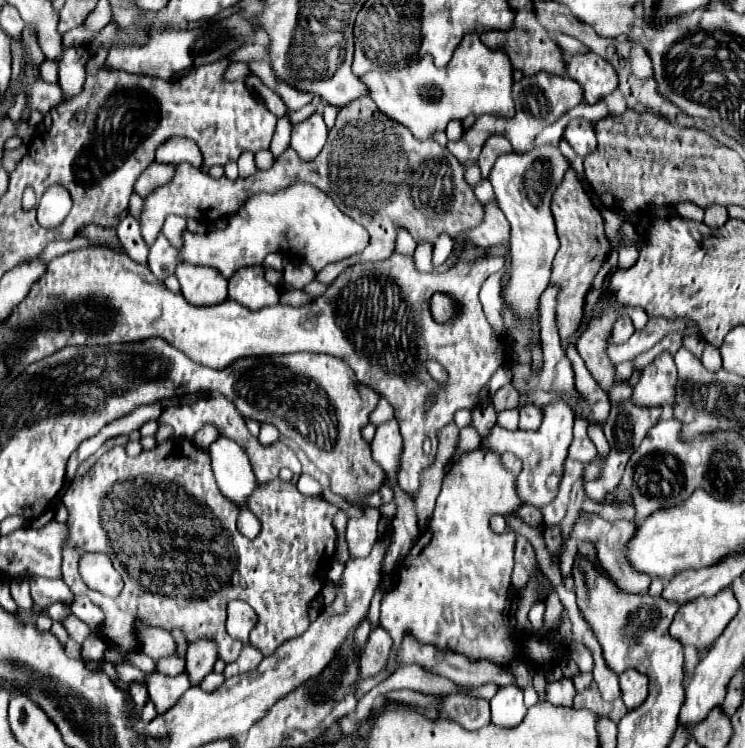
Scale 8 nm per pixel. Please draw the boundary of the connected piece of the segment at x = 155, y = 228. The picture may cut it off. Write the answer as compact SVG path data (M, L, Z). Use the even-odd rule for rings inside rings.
M286 149L276 163L262 173L256 173L254 177L248 179L238 179L238 181L230 181L228 177L220 177L220 179L212 179L208 173L202 173L200 169L196 169L190 163L180 163L176 165L176 177L172 179L172 183L158 187L154 193L150 193L144 199L144 207L142 207L142 215L140 215L140 225L142 225L142 237L148 245L154 243L158 231L162 229L164 219L172 213L172 215L182 215L182 217L194 217L196 219L196 209L198 209L198 217L202 213L202 217L206 221L214 221L222 215L232 215L238 211L238 207L252 195L252 193L260 193L260 191L268 191L272 193L274 189L284 189L284 177L298 181L298 171L300 165L304 165L306 161L300 161L298 153L294 149Z

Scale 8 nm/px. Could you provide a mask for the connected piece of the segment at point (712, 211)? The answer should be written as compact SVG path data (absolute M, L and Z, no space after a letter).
M708 205L706 207L706 217L704 223L710 227L722 227L728 221L728 207L724 205Z

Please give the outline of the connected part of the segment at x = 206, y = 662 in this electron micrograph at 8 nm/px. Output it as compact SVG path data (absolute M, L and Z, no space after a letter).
M192 641L186 655L186 669L190 673L192 685L198 685L204 675L208 675L216 661L216 645L212 641Z

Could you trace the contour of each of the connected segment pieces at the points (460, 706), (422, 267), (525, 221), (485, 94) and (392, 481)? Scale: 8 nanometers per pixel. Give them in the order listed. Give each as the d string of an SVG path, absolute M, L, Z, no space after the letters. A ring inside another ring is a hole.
M452 693L444 699L442 715L448 715L468 731L476 731L490 721L490 703L480 697Z
M420 242L417 244L413 259L418 271L425 273L432 272L434 269L432 264L432 252L433 247L429 243Z
M556 145L534 147L528 153L504 153L492 167L488 181L494 187L498 205L510 223L510 247L512 247L512 269L506 291L506 301L518 313L518 327L508 335L508 345L512 351L528 349L534 331L528 325L528 317L538 317L538 299L546 289L552 273L552 259L558 251L556 225L552 217L552 193L560 179L564 179L570 169L568 159L560 153Z
M468 33L464 37L464 41L456 47L456 53L454 53L452 61L444 69L438 69L430 55L424 55L418 63L414 63L414 65L410 65L410 67L406 67L402 71L400 69L370 71L370 73L362 75L360 79L368 85L370 97L374 99L374 103L378 105L378 109L384 115L388 115L394 121L408 127L416 139L428 139L428 135L432 137L438 129L446 129L448 121L462 121L472 114L475 117L480 117L483 114L513 117L515 104L512 98L512 71L514 71L514 67L512 67L510 59L508 59L508 55L504 51L490 49L480 41L478 33Z
M396 419L390 423L384 423L376 429L376 437L372 441L372 457L374 461L386 471L386 481L380 489L386 503L394 499L394 485L396 485L396 465L400 465L400 429Z

